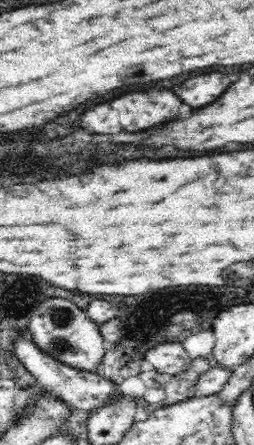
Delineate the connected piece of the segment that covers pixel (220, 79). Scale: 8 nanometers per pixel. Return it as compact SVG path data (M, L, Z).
M221 72L201 74L185 80L181 84L181 100L193 108L203 108L217 100L231 86L231 78Z

